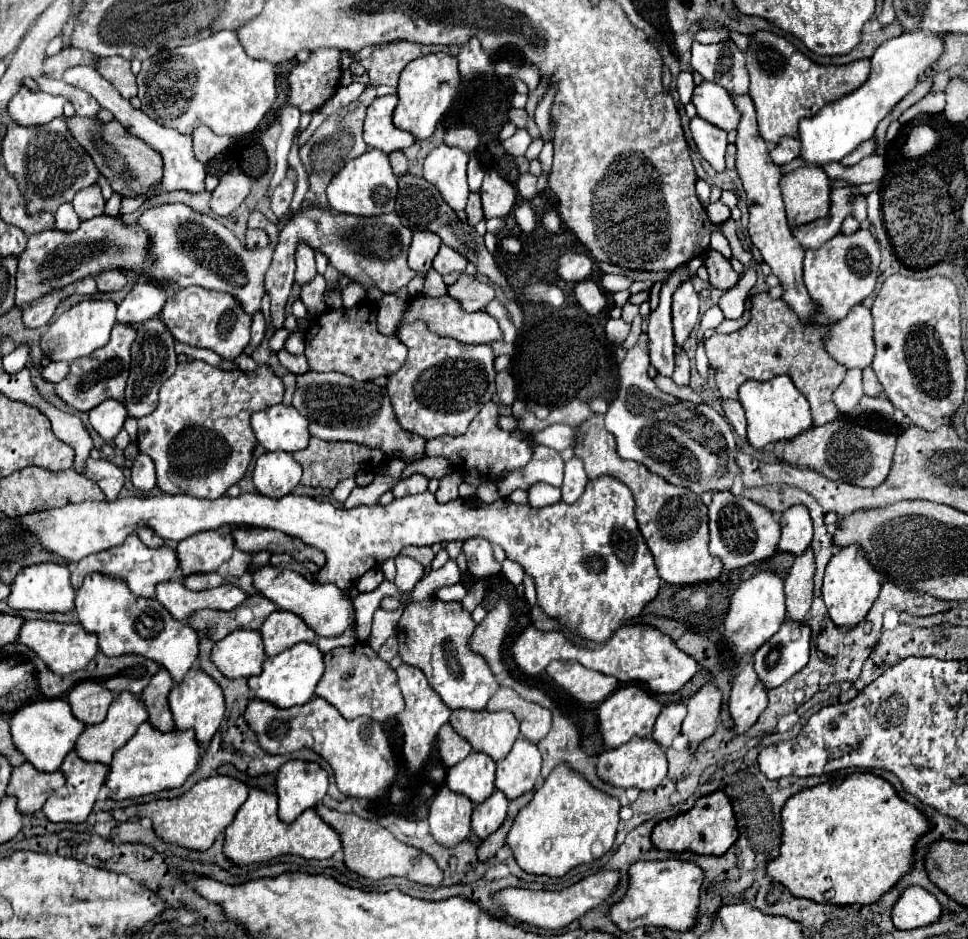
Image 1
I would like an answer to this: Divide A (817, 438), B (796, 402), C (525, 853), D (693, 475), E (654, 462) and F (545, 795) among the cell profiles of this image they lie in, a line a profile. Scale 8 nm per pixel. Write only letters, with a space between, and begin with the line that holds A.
A
B
C F
D E

